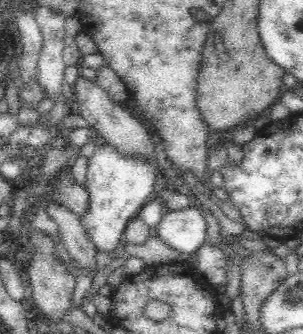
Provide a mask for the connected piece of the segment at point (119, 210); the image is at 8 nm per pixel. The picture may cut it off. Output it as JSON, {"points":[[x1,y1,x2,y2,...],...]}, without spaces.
{"points":[[107,143,95,149,89,158,85,190,89,194,89,211,79,217,81,225,87,229,91,243,97,250,112,253,126,229,127,223,138,216,143,206,154,198,158,189,155,162,130,158,117,154,117,150]]}

